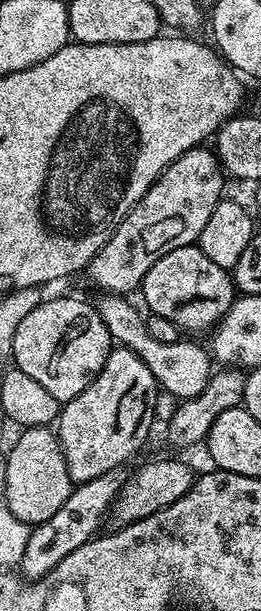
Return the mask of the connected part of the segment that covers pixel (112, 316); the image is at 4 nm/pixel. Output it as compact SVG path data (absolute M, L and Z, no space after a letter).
M105 294L100 297L101 301L96 301L95 307L97 312L103 318L107 326L109 335L120 347L129 348L151 370L151 374L156 378L160 390L170 391L177 396L178 401L195 399L205 386L211 375L211 356L208 351L205 352L197 344L192 344L192 339L182 338L175 342L159 342L147 330L145 325L146 317L137 313L137 308L132 304L132 299L126 298L121 294Z

